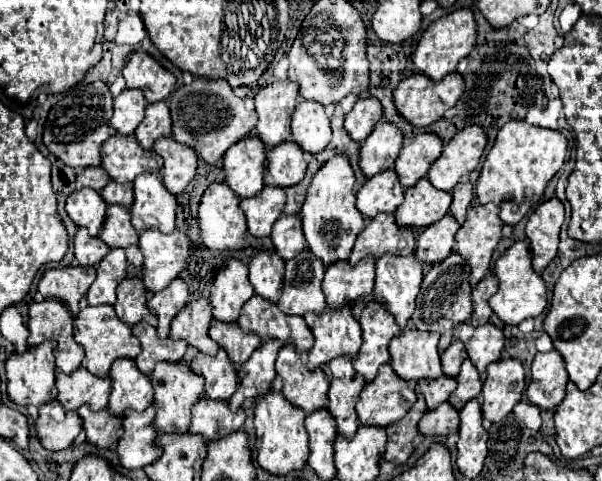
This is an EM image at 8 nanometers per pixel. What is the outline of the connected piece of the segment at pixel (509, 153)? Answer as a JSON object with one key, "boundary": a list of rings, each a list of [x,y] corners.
{"boundary":[[[509,121],[499,133],[497,141],[487,153],[475,193],[479,203],[495,203],[501,207],[501,219],[507,225],[519,223],[531,209],[539,205],[539,199],[549,179],[561,169],[565,161],[567,139],[561,131],[529,125],[527,121]]]}

